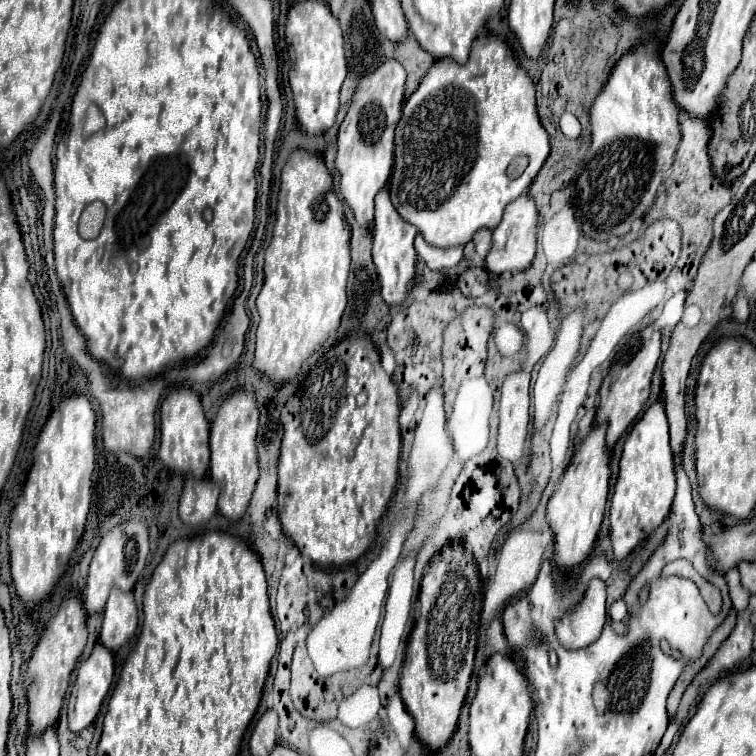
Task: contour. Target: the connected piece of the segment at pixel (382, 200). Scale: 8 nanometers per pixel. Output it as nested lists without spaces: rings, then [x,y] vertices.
[[[382,188],[376,196],[376,220],[374,220],[374,248],[372,258],[378,270],[378,280],[382,288],[382,298],[386,304],[402,304],[408,296],[410,282],[416,276],[416,250],[414,250],[414,238],[418,230],[408,224],[392,206],[388,188]]]

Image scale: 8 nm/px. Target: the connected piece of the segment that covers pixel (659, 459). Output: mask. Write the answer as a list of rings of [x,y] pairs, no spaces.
[[[660,400],[644,412],[644,416],[634,424],[632,432],[624,442],[620,474],[610,506],[610,540],[616,560],[626,560],[632,550],[664,522],[664,518],[670,514],[674,494],[674,454],[670,450],[668,422],[664,414],[664,404]]]

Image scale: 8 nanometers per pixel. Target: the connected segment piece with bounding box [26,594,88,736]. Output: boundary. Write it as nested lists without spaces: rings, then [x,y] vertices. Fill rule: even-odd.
[[[72,594],[56,612],[56,616],[46,624],[46,630],[34,648],[34,654],[28,662],[26,670],[26,686],[28,686],[28,734],[30,736],[40,736],[46,732],[50,726],[56,726],[56,720],[62,710],[64,694],[70,684],[72,670],[76,666],[78,656],[84,650],[86,644],[86,610],[82,606],[82,598]]]

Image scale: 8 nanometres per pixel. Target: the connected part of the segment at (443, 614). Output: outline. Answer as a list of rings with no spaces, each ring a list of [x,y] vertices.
[[[444,546],[440,556],[424,570],[420,588],[420,616],[406,646],[406,658],[400,676],[400,696],[414,718],[418,740],[438,752],[452,738],[458,716],[468,692],[474,654],[478,644],[482,580],[476,562],[460,546]]]

